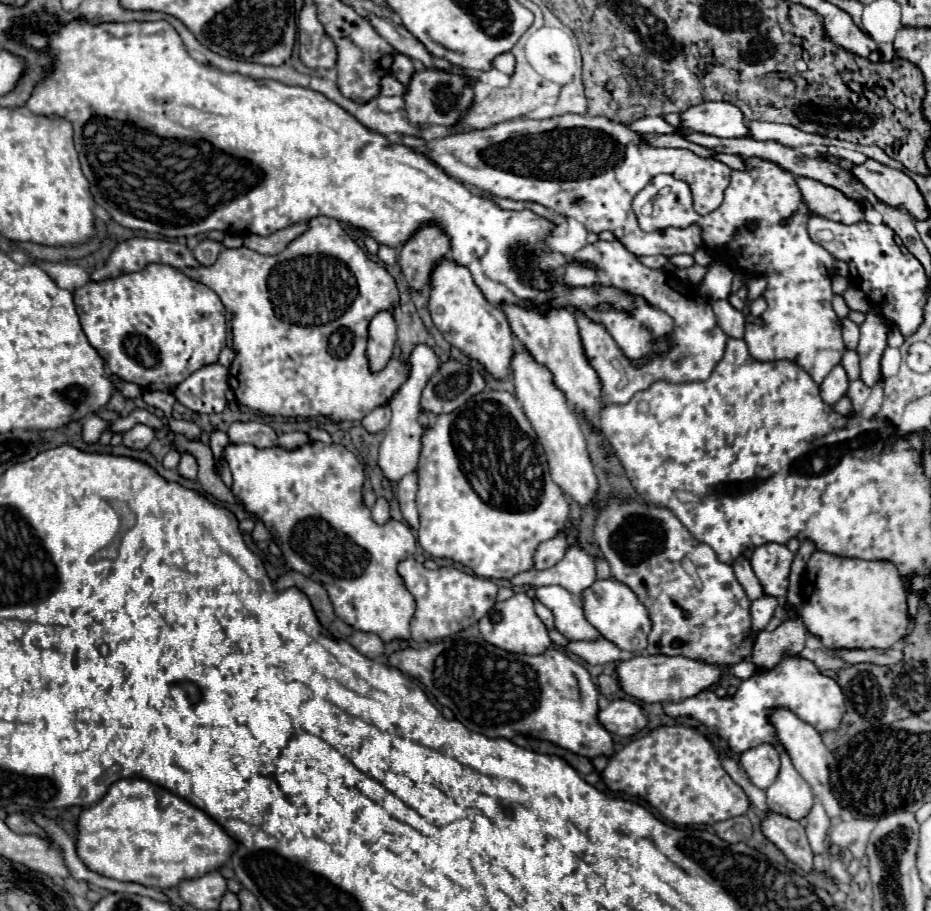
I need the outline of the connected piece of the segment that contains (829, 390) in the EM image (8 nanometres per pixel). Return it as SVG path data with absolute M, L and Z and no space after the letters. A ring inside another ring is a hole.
M842 364L834 366L832 372L826 376L826 380L820 384L820 396L826 404L836 404L846 392L848 392L848 376Z

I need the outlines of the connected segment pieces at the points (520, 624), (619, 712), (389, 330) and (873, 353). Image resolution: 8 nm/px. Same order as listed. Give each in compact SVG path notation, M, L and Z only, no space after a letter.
M524 592L514 594L510 600L496 602L486 612L486 616L478 622L478 626L480 626L480 634L484 636L484 640L488 640L488 644L492 644L496 648L504 648L506 652L540 654L552 646L548 630L534 610L534 600L528 598Z
M612 700L598 710L598 722L610 732L622 738L634 736L646 728L648 720L642 708L630 700Z
M380 312L370 322L368 332L368 362L370 372L380 372L392 358L396 346L396 322L390 312Z
M868 312L866 320L860 324L860 342L858 342L858 356L860 356L860 368L862 368L862 382L866 386L874 386L880 380L880 358L886 350L886 334L888 326L884 320Z

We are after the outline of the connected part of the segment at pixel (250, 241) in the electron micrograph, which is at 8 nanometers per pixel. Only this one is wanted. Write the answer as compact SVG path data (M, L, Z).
M294 224L288 228L282 228L270 236L256 236L248 234L244 236L244 246L250 250L256 250L260 254L280 254L296 236L300 236L306 230L306 224Z

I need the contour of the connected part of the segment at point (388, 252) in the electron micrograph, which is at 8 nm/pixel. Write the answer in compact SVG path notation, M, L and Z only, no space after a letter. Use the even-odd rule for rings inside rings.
M380 246L380 250L378 250L378 258L380 258L384 264L388 264L388 266L394 266L394 264L398 262L398 254L396 254L396 250L394 250L394 248L388 248L388 246Z

